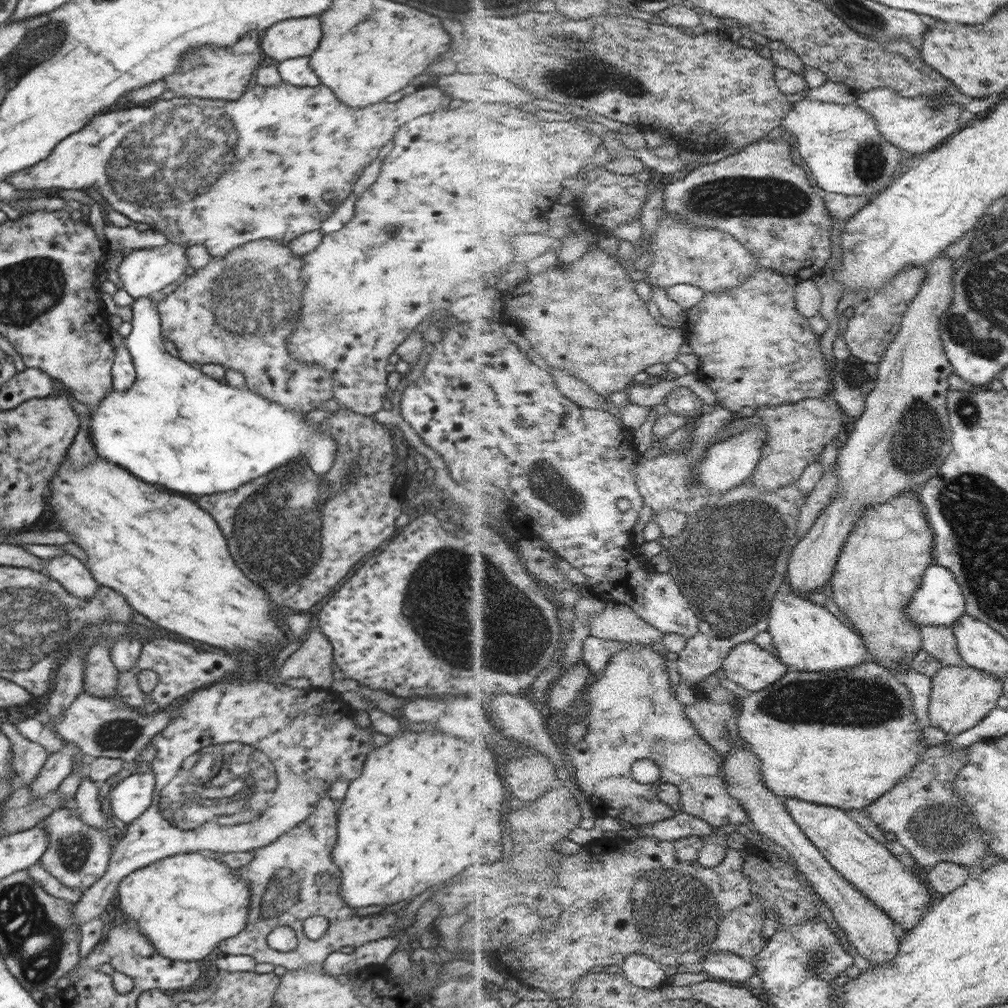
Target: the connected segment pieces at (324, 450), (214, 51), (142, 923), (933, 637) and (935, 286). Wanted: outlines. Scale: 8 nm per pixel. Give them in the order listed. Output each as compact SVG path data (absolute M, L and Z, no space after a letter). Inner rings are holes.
M143 296L134 300L130 335L123 342L121 337L114 338L115 345L125 344L131 354L136 372L132 387L126 392L111 390L98 406L92 407L92 415L83 420L100 458L120 464L144 482L198 497L240 488L242 484L302 457L319 475L326 474L333 467L337 442L307 421L307 413L284 408L279 402L260 396L252 389L232 388L223 380L212 380L201 369L171 356L164 349L160 315L152 299L152 296Z
M251 30L248 35L245 35L238 43L228 46L201 46L193 48L183 56L183 60L179 60L179 68L176 72L169 74L167 78L163 78L166 82L167 90L174 92L176 97L198 97L205 99L224 99L231 101L239 99L250 87L254 74L257 68L260 67L260 58L262 58L262 50L259 47L260 32Z
M200 852L170 856L163 860L158 860L145 868L135 870L120 881L117 891L118 898L120 899L120 910L122 910L123 914L122 918L124 918L124 920L131 920L130 923L137 924L137 928L139 928L141 933L149 940L149 942L151 942L151 944L153 944L153 947L158 954L161 954L170 960L183 960L184 962L190 962L191 960L202 961L203 958L206 958L206 956L217 947L219 942L236 936L236 934L247 925L248 909L251 909L251 906L249 906L249 900L251 899L251 884L242 880L239 876L236 876L235 872L233 872L228 865L216 861L211 857L202 856L200 855Z
M928 625L923 626L921 630L922 649L930 654L930 656L933 656L946 666L952 666L962 662L953 633L953 627Z
M944 254L930 260L928 267L925 268L926 278L920 285L921 291L906 312L902 330L896 337L896 341L888 347L886 358L879 364L878 385L869 396L865 413L855 423L855 431L847 436L848 444L839 452L839 495L820 515L814 529L808 532L794 549L794 555L789 564L787 585L803 597L822 589L829 590L848 539L854 533L856 523L860 522L863 512L871 504L892 502L903 492L917 490L917 486L927 484L953 451L953 432L950 413L947 411L947 392L950 374L955 373L955 368L951 365L943 348L939 323L952 304L955 289L952 269L954 261L946 258Z

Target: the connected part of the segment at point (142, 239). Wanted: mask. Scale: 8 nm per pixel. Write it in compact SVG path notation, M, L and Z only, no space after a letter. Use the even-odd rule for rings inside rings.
M113 224L106 225L104 236L110 250L154 249L169 242L164 234L151 229L138 231L134 226L116 227Z

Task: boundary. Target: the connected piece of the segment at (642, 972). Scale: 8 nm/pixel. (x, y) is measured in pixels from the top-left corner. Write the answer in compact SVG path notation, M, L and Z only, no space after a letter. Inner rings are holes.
M644 953L630 955L622 966L630 984L636 987L654 989L669 977L663 962Z

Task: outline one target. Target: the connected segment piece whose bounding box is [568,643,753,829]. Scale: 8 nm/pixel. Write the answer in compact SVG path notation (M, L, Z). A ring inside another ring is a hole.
M632 643L628 644L628 646L617 652L612 659L612 662L609 664L606 672L603 674L602 678L599 678L597 683L594 683L591 686L591 691L589 692L589 696L591 696L591 713L588 717L590 720L590 729L588 732L588 736L584 738L577 745L573 745L568 750L568 758L574 762L577 766L577 778L576 782L580 786L580 788L587 794L587 797L590 800L590 804L594 806L595 812L598 813L598 816L612 816L614 818L620 819L621 821L632 822L633 824L654 824L655 822L662 822L663 820L668 820L669 818L674 818L676 816L676 810L669 806L668 804L662 802L660 800L660 796L658 793L660 792L660 786L662 784L671 783L676 785L681 793L682 799L682 811L686 811L687 813L693 814L694 816L699 816L711 822L714 826L726 826L730 824L735 824L740 828L744 828L747 822L753 822L748 809L740 802L740 800L736 799L732 793L730 793L730 785L728 785L728 778L725 773L725 764L726 760L728 760L727 756L722 755L720 751L716 751L704 737L696 726L694 725L694 721L688 717L687 707L674 696L674 692L672 692L672 686L670 686L670 668L668 668L668 662L666 662L666 658L662 656L662 653L654 646L650 645L642 645L641 643ZM642 758L650 758L656 760L658 764L662 767L663 773L660 777L660 781L654 783L654 785L646 785L642 782L639 782L634 776L634 764L638 762L638 760L642 760Z

